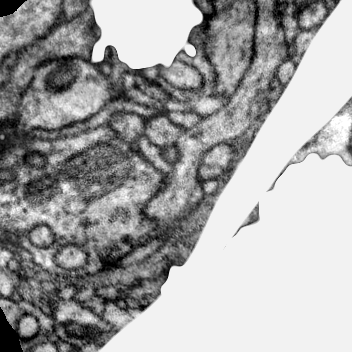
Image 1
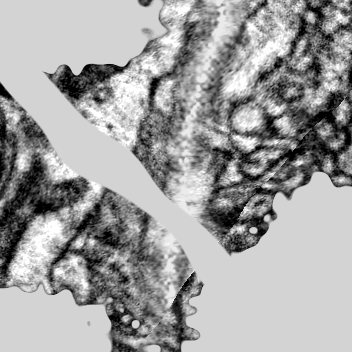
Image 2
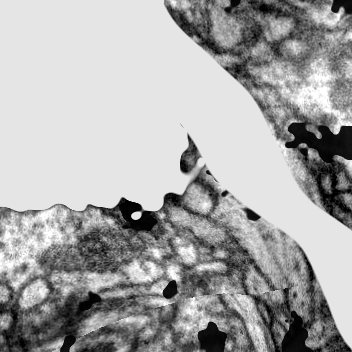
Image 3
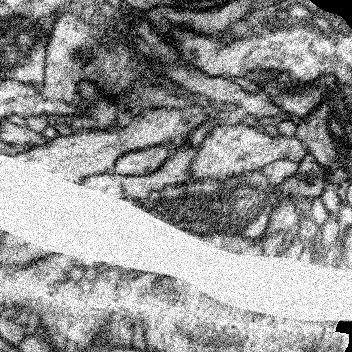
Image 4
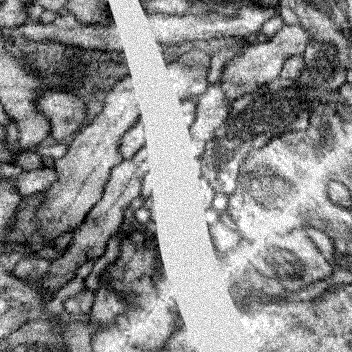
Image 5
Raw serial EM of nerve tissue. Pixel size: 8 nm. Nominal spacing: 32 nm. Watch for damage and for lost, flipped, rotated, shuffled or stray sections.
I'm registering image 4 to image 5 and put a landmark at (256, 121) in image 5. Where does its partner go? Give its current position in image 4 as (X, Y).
(210, 212)

